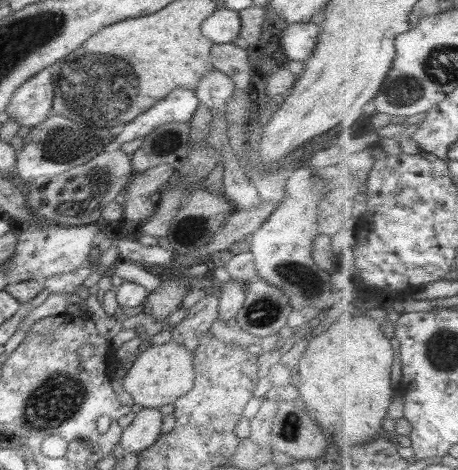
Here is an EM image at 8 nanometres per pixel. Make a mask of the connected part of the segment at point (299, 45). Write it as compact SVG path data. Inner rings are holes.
M319 19L305 23L292 23L286 26L281 44L289 60L305 61L312 55L318 35L322 31Z

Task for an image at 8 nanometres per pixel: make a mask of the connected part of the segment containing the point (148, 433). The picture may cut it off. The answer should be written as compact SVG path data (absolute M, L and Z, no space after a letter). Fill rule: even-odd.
M143 408L122 431L121 446L130 453L140 453L160 438L163 414L156 408Z

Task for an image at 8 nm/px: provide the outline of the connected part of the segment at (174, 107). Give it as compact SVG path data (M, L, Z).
M175 88L168 96L160 99L153 107L127 122L118 135L110 142L111 148L121 146L135 138L144 138L158 126L169 122L190 123L194 111L201 105L195 91Z

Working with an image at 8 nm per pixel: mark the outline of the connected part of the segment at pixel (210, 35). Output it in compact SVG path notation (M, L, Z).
M222 7L206 17L201 24L201 31L213 43L233 43L241 30L239 11Z

